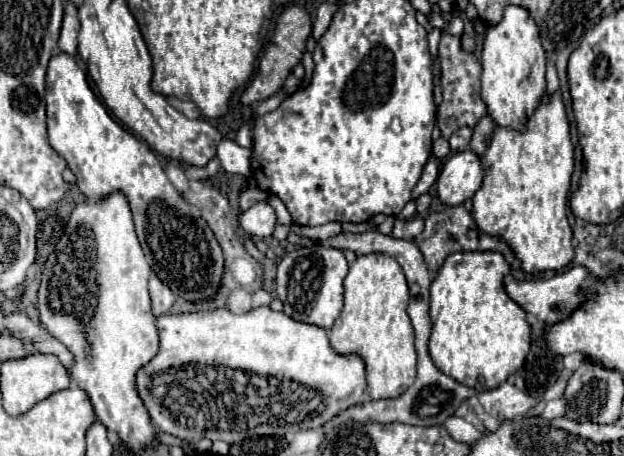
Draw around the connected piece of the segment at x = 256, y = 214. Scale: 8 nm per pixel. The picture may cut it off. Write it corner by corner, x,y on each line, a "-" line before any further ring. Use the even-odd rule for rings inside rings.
257,202
243,212
239,224
251,238
269,238
275,230
277,218
267,202

